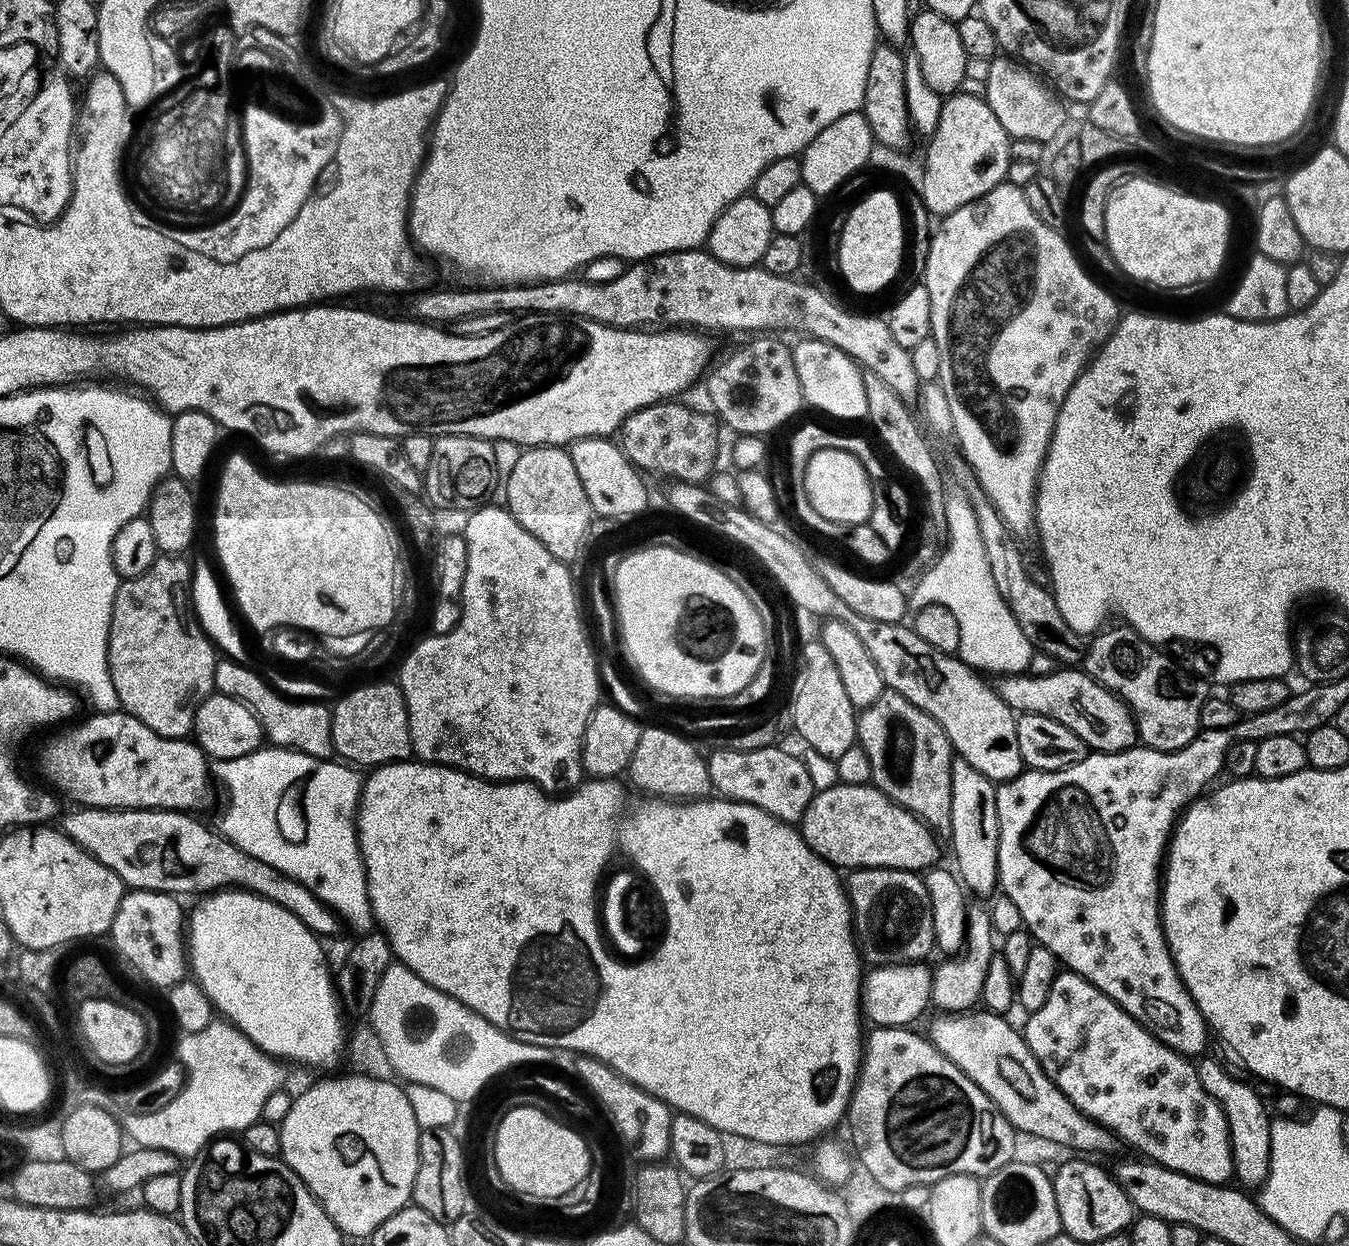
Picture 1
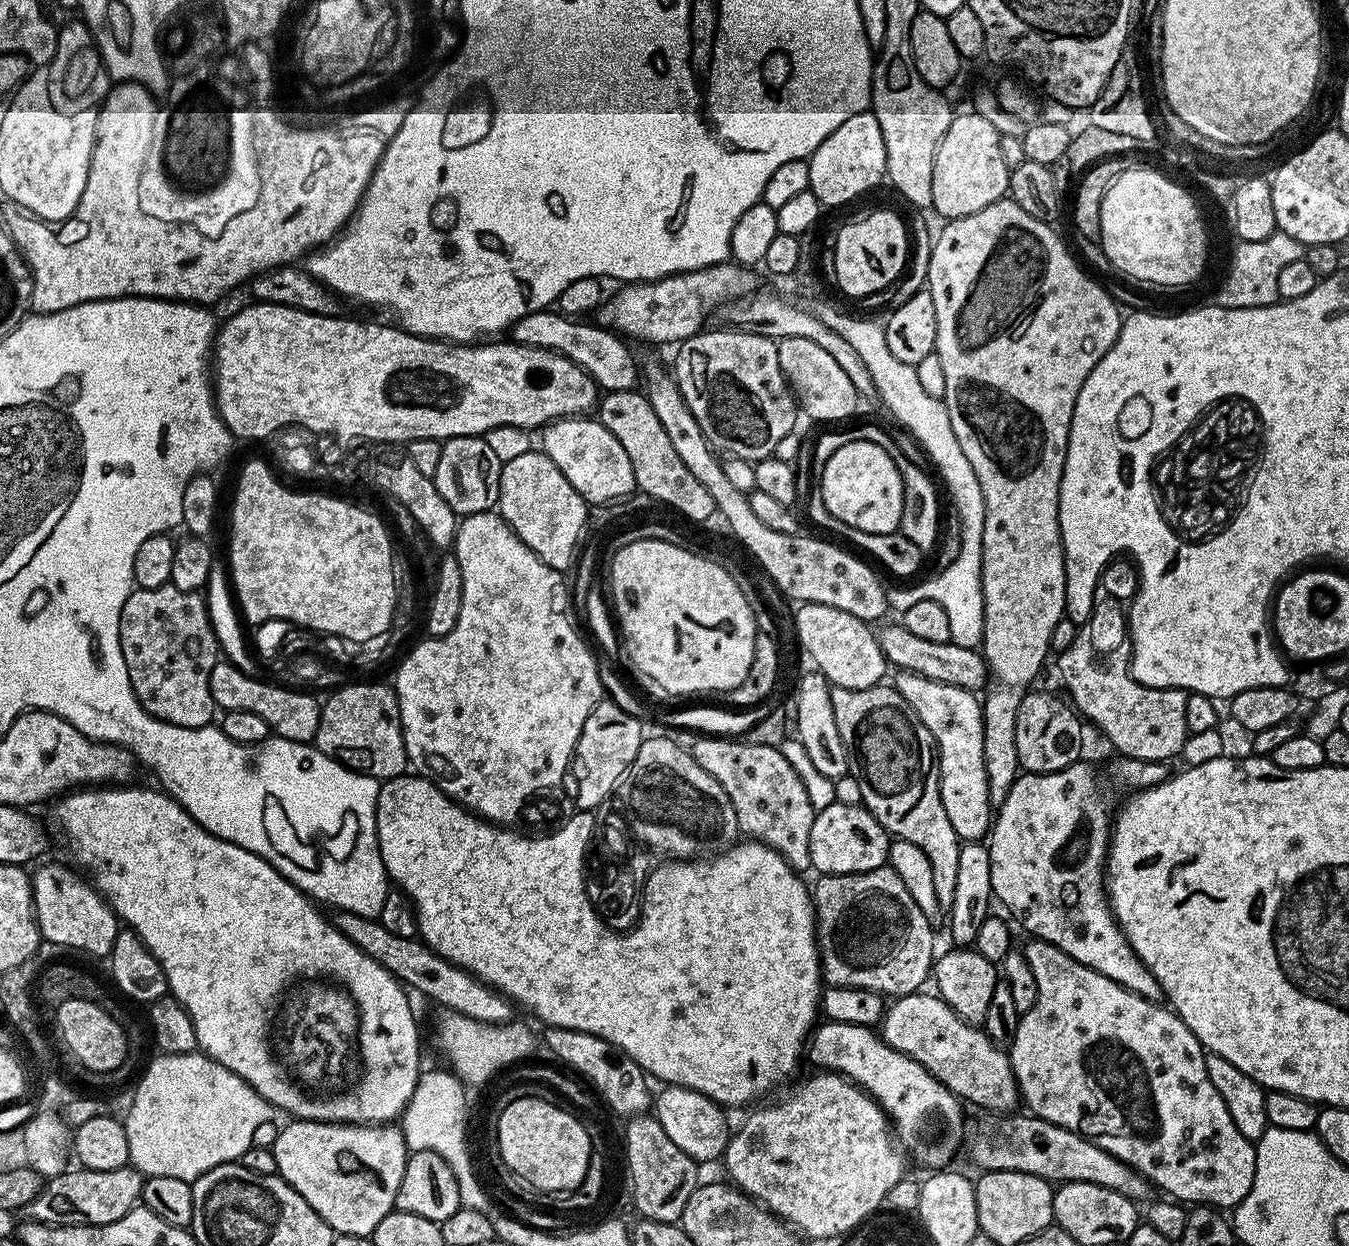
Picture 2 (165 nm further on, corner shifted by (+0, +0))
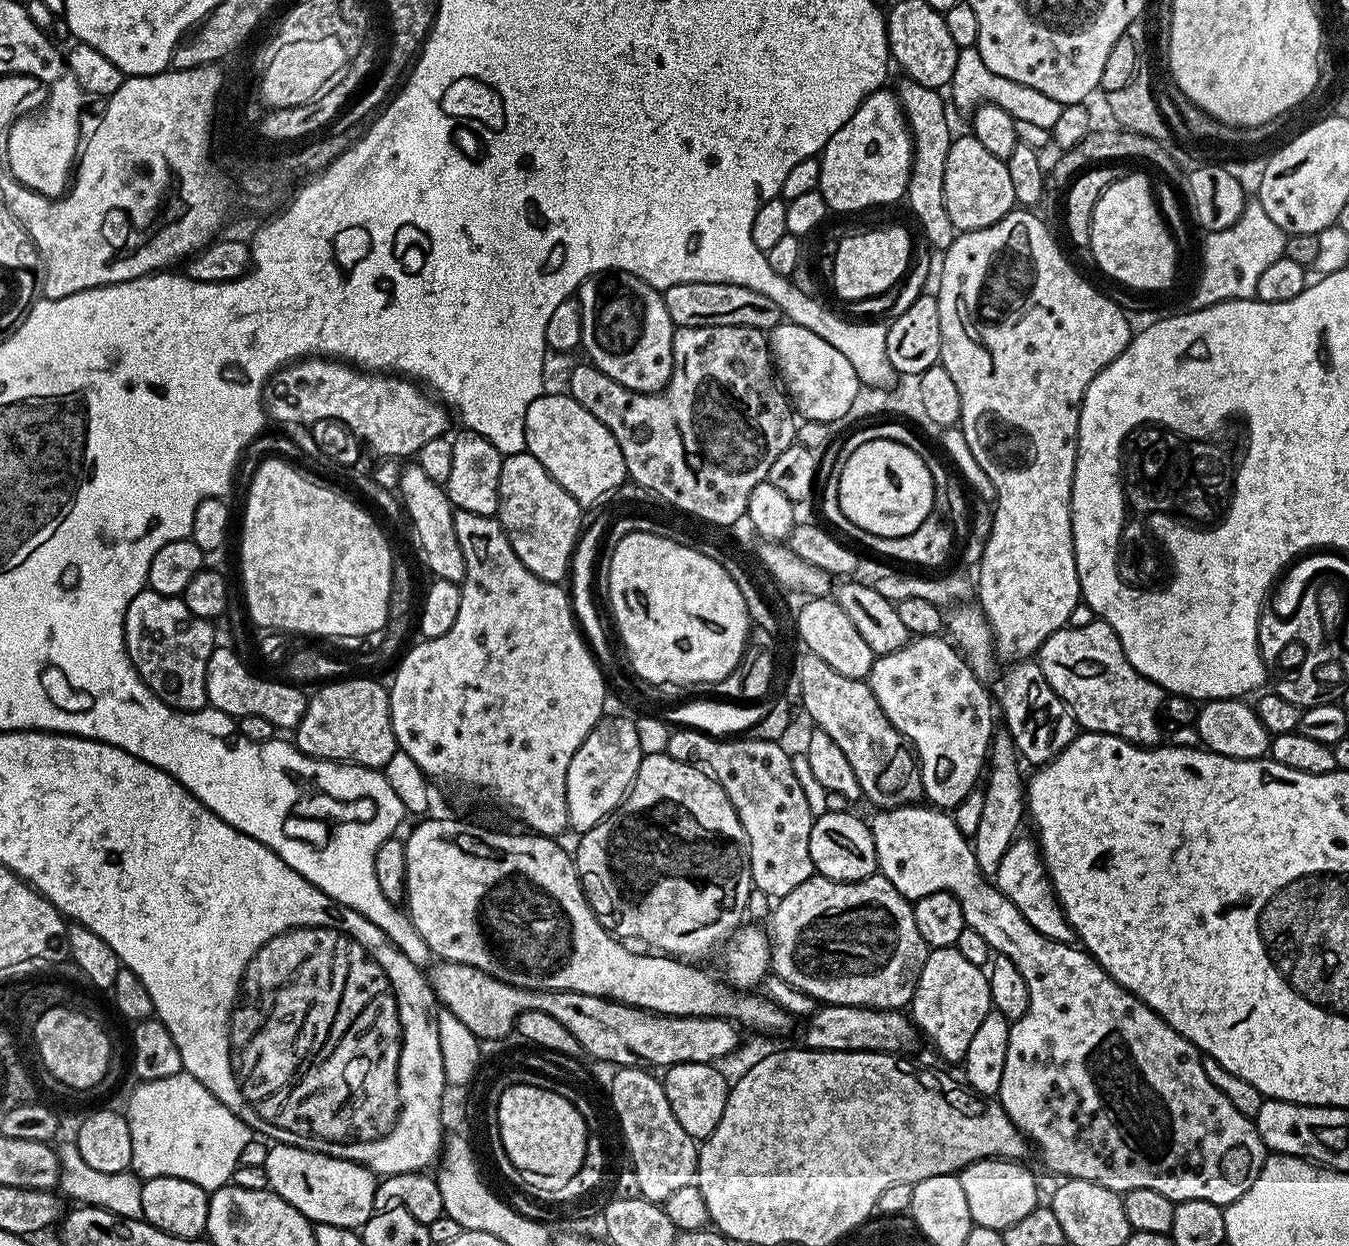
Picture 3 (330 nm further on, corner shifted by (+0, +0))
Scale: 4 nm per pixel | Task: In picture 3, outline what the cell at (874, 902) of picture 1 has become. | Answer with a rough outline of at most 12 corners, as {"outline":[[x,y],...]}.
{"outline":[[885,876],[775,901],[770,968],[821,1005],[904,1010],[930,951]]}

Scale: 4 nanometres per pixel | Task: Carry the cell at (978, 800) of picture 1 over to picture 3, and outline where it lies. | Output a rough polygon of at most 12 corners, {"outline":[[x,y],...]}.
{"outline":[[943,635],[875,657],[927,803],[977,787],[993,697]]}

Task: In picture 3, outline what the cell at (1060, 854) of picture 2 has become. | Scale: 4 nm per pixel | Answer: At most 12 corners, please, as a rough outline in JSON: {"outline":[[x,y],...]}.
{"outline":[[1035,839],[1013,840],[994,883],[1063,944],[1074,933]]}

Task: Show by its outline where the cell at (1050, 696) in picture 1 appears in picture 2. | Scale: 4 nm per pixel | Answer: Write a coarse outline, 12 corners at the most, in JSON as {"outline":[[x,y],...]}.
{"outline":[[902,622],[883,625],[893,669],[979,693],[989,683],[977,649],[929,642]]}

